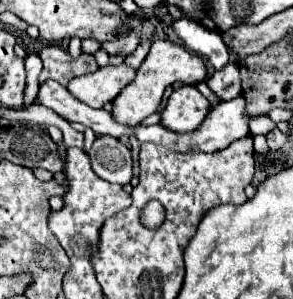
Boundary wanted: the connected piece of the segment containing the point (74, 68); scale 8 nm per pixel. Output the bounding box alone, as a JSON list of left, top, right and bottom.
[39,46,99,86]

